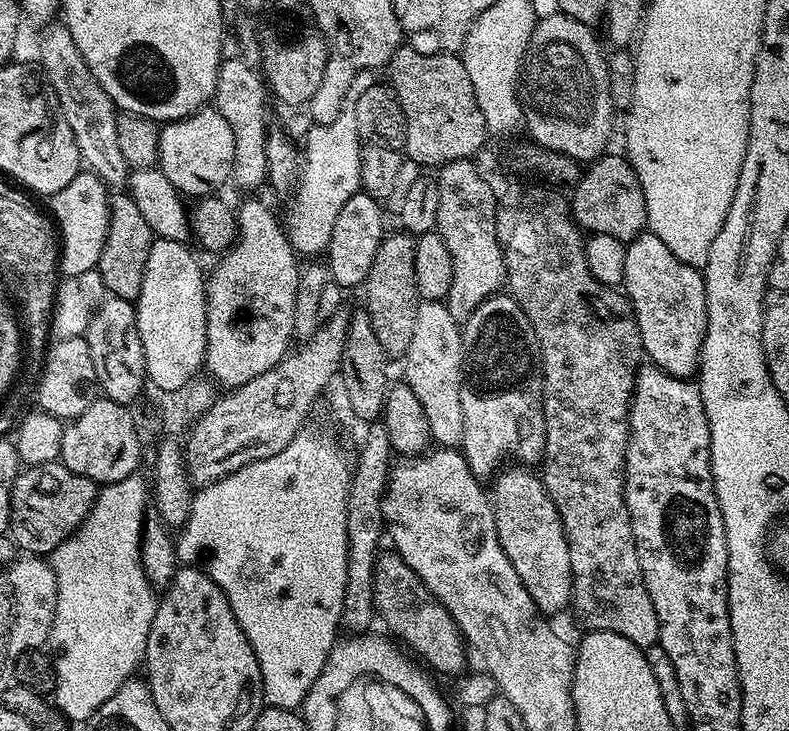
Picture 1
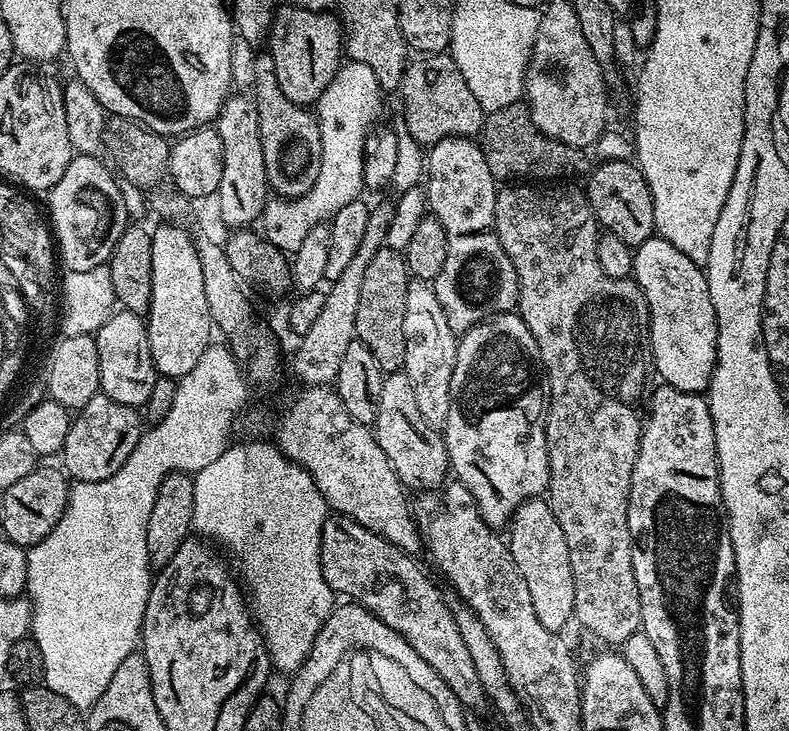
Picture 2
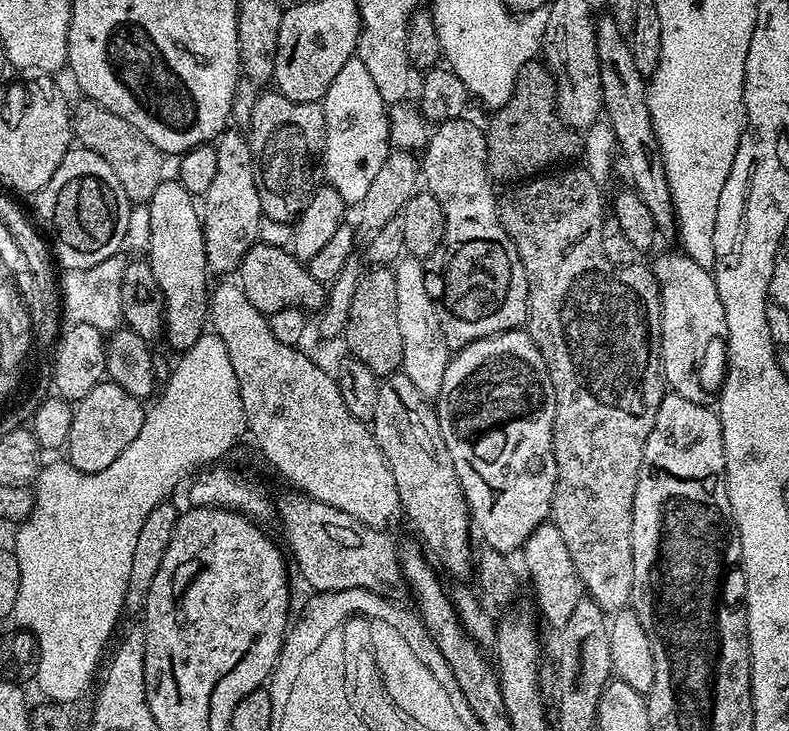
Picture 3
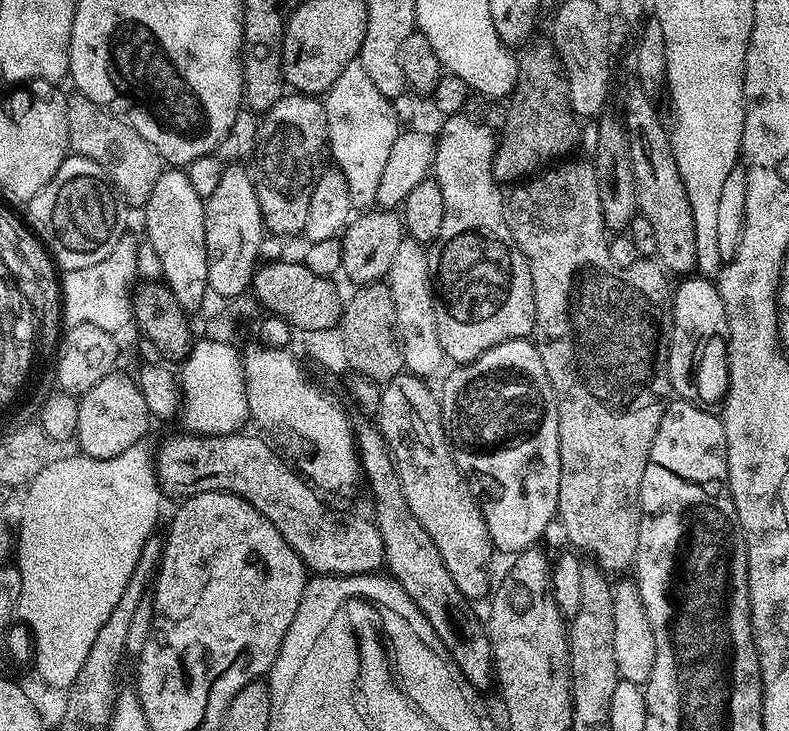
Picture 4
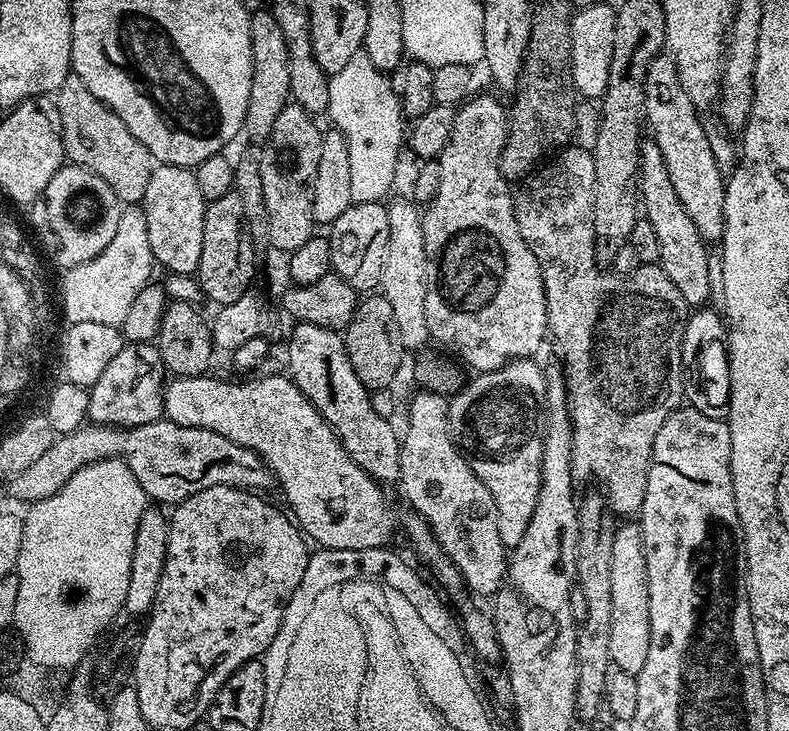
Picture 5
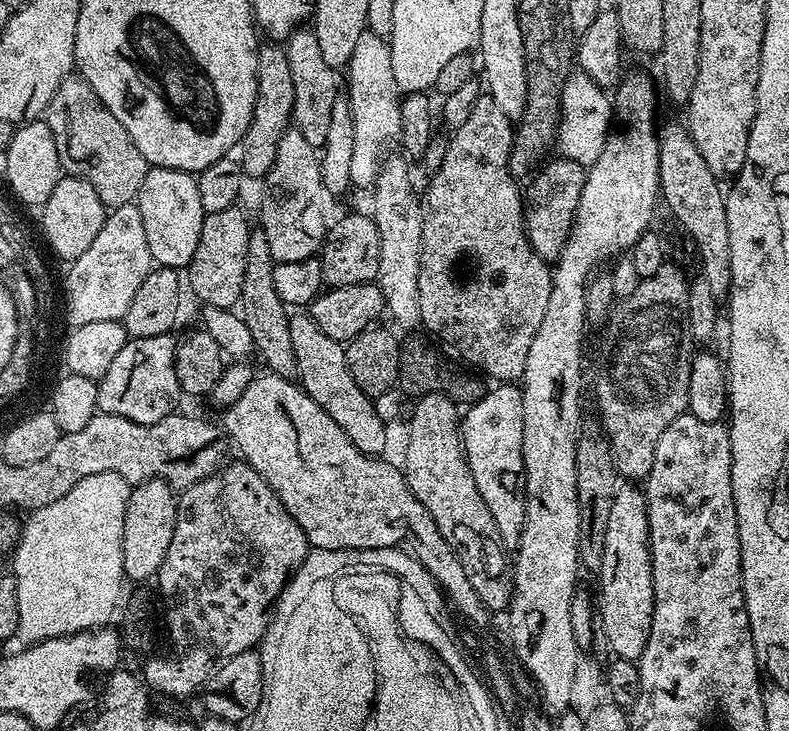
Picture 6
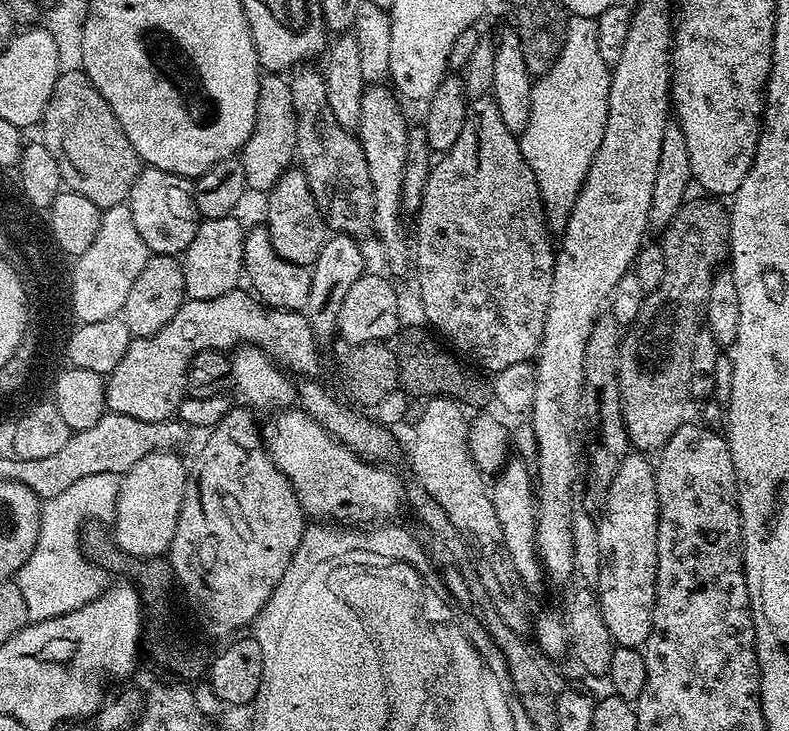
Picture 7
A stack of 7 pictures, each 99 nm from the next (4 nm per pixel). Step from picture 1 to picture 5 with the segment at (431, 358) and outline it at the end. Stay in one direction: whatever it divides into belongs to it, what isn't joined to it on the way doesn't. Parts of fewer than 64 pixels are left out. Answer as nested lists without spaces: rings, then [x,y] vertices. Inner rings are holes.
[[[411,199],[396,200],[387,205],[390,218],[390,242],[386,246],[386,262],[382,262],[379,291],[394,310],[398,335],[405,349],[420,347],[429,341],[426,326],[426,242],[422,234],[422,212]]]

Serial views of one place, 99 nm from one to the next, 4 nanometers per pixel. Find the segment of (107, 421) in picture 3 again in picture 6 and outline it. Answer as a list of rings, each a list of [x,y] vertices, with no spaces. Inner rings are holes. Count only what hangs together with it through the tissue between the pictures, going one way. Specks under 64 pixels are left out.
[[[158,334],[154,338],[129,338],[122,346],[110,370],[97,383],[97,409],[106,414],[130,418],[130,422],[153,424],[177,411],[176,396],[181,395],[176,381],[174,362],[176,361],[177,337],[172,334]]]

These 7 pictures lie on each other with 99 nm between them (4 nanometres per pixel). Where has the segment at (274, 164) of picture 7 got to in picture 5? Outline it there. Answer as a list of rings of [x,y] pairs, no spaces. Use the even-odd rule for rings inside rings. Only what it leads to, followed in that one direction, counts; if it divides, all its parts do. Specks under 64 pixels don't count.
[[[253,11],[251,13],[250,42],[252,43],[252,81],[250,82],[250,102],[246,106],[246,118],[242,129],[243,135],[252,140],[267,141],[270,130],[278,114],[290,102],[290,66],[286,38],[282,38],[282,26],[272,17],[271,11]]]

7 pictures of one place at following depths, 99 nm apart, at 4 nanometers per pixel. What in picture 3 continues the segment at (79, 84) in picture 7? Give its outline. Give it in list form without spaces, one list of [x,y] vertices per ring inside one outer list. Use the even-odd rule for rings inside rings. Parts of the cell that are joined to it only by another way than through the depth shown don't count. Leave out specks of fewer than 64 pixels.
[[[81,99],[81,104],[75,105],[72,112],[72,134],[78,141],[79,147],[86,150],[94,150],[98,158],[102,158],[118,174],[118,182],[122,182],[122,190],[126,190],[129,200],[133,205],[143,205],[158,190],[160,181],[165,179],[164,160],[165,153],[150,142],[126,118],[118,118],[110,110],[106,110],[101,104],[95,104],[90,99]]]

